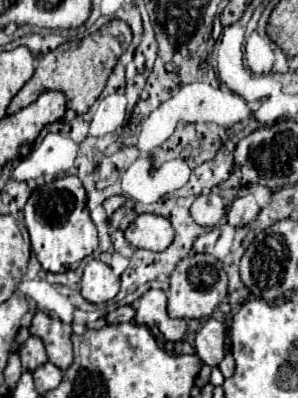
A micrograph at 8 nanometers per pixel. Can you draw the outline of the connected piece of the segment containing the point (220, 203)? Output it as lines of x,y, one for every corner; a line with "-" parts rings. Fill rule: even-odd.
206,191
196,197
196,201
190,207
190,213
198,225
214,227
224,217
224,205
226,201
220,195

